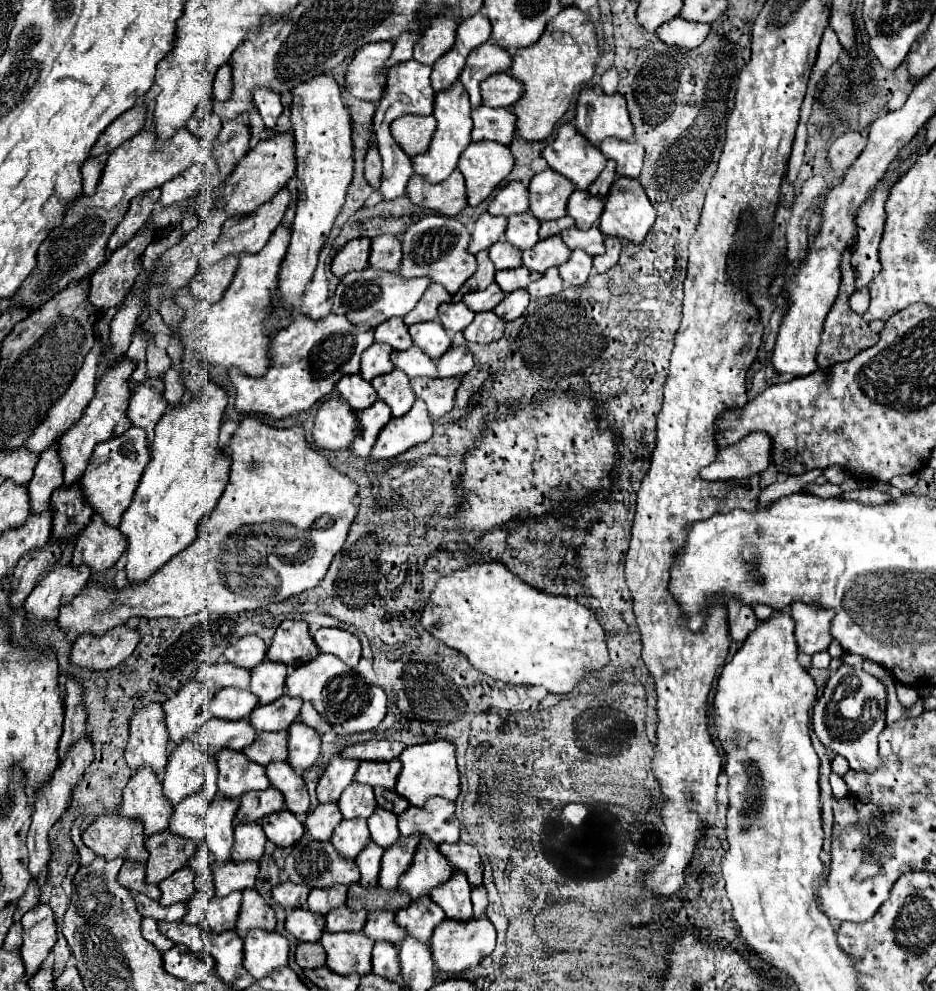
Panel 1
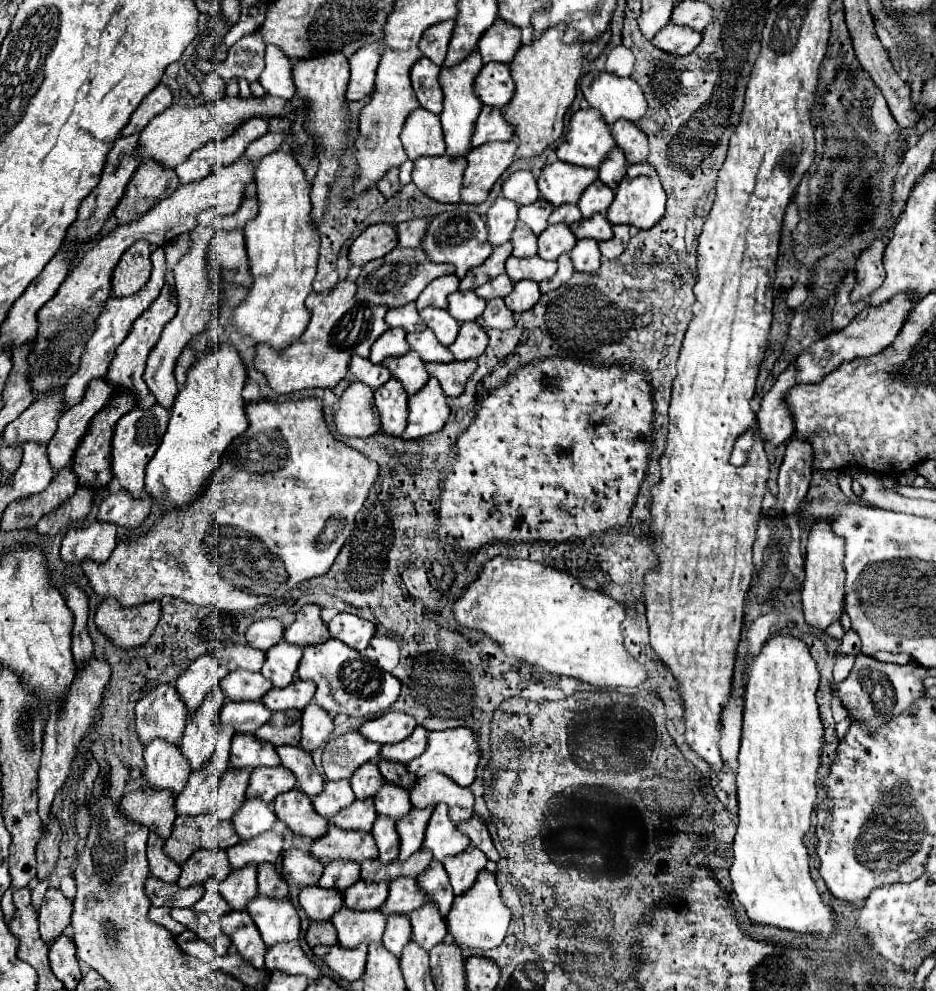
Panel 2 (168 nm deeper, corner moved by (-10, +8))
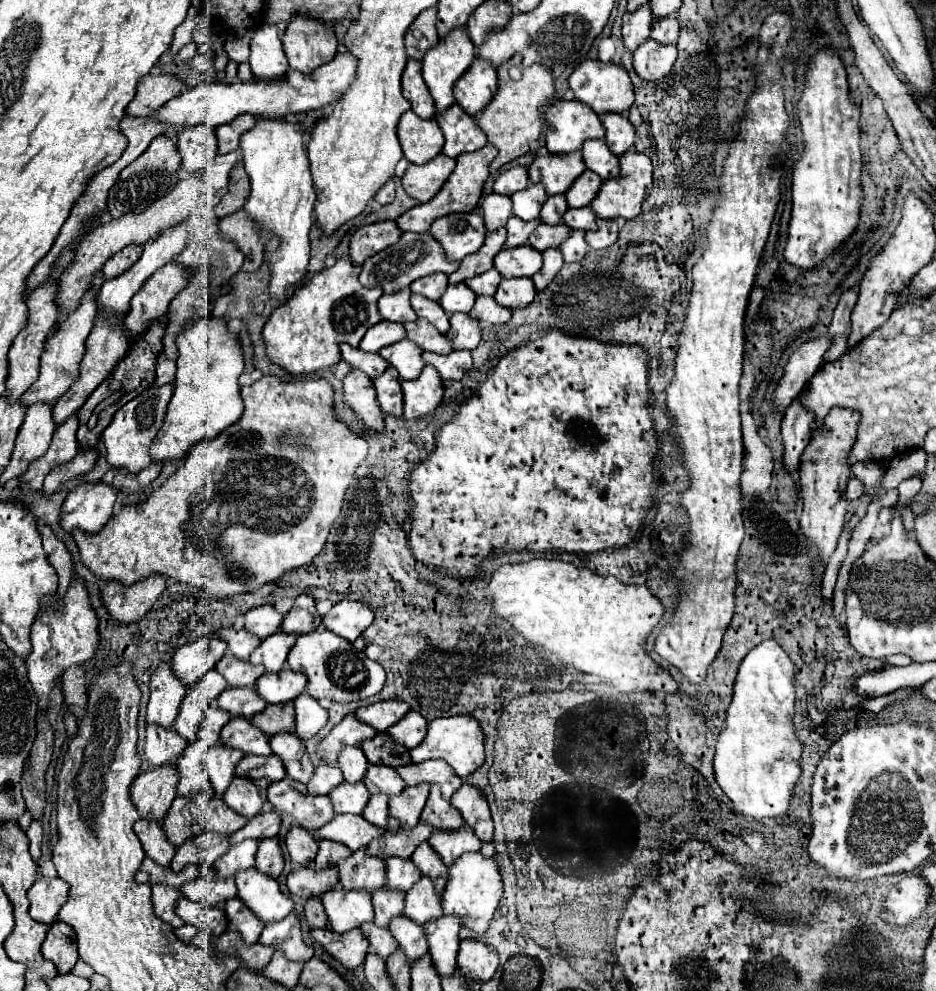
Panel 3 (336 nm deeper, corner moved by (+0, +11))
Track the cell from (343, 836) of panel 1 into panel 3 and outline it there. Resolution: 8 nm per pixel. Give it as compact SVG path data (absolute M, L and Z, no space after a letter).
M343 782L341 786L337 786L337 790L333 790L333 794L329 794L335 814L345 814L345 812L361 814L369 802L369 796L371 794L365 790L363 782L357 784Z

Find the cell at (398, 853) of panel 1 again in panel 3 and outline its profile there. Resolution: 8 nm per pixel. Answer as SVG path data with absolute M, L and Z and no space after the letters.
M407 786L397 798L389 800L389 814L399 822L403 830L411 830L419 824L427 796L429 786Z

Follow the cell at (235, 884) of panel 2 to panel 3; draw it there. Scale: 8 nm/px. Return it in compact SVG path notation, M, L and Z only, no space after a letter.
M241 842L241 846L231 846L229 852L215 862L217 876L233 878L243 870L249 870L255 864L255 852L257 852L257 842Z

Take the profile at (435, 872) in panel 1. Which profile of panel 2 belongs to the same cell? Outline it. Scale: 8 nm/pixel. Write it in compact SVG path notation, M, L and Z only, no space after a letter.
M437 805L429 819L423 841L423 845L431 849L433 857L437 861L443 861L447 855L461 853L469 843L469 837L459 833L459 829L451 825L451 819L447 817L447 805Z

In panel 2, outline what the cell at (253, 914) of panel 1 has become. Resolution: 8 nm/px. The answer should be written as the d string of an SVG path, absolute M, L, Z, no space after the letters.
M259 865L259 893L271 895L271 897L285 897L289 893L285 877L279 873L277 865Z

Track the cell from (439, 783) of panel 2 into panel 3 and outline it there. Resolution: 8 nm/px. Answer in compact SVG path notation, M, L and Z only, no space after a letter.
M429 760L429 762L421 762L421 764L399 766L397 774L405 780L407 786L419 786L419 784L441 786L441 794L445 800L449 800L463 786L463 780L457 778L449 770L447 762L441 762L441 760Z

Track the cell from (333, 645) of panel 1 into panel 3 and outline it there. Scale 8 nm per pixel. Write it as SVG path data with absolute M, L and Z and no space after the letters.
M343 600L343 602L337 602L325 616L323 616L323 626L349 640L349 642L355 642L363 630L367 626L371 626L373 622L373 612L367 608L367 604L363 602L349 602L349 600Z

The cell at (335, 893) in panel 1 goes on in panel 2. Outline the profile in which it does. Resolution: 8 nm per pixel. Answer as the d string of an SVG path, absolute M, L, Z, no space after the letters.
M331 861L325 865L325 871L319 879L321 887L337 887L339 891L345 891L355 881L359 881L359 869L361 865L355 861Z

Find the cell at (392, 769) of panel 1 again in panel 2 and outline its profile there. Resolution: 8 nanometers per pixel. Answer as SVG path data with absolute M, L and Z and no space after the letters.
M417 725L415 731L411 733L411 737L407 737L407 741L403 741L399 745L383 745L379 757L391 759L391 761L399 761L399 763L409 763L411 759L419 757L425 751L427 733L429 731L425 731L423 725Z

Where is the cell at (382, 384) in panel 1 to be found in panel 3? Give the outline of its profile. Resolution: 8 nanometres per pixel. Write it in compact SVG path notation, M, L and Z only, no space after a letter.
M407 338L393 346L381 348L379 354L393 368L397 368L399 380L415 380L425 366L425 362L421 362L421 350L417 350L417 346L413 346L413 342L409 342Z

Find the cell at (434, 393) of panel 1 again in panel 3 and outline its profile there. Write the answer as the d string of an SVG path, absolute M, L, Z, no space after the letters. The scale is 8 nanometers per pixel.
M453 350L451 354L447 356L437 356L437 354L429 354L429 352L423 352L421 354L425 364L431 364L439 374L441 374L441 380L461 380L463 374L471 368L471 352L467 350Z

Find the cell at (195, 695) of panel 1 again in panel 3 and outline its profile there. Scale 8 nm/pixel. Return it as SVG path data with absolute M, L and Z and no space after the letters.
M203 636L193 644L181 646L173 654L173 674L185 688L191 688L197 684L197 680L207 674L225 654L225 642L221 642L215 636Z

